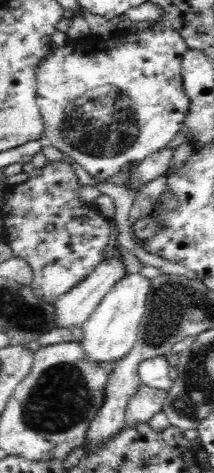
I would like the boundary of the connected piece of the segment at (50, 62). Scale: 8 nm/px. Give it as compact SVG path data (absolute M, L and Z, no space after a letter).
M156 21L156 24L152 25L151 28L143 31L118 32L118 38L120 38L120 46L112 48L112 38L108 37L106 46L104 46L104 42L98 42L100 50L92 50L90 54L88 54L88 50L80 50L80 48L76 48L74 42L67 40L63 46L54 47L51 54L38 65L38 88L36 88L37 98L35 102L39 106L39 112L42 115L45 142L61 150L97 179L110 178L110 176L118 174L124 164L128 164L128 162L137 164L150 156L150 154L164 148L166 144L170 144L175 134L182 129L182 124L186 120L188 106L190 106L190 99L188 99L188 95L186 95L183 88L181 74L182 57L188 47L186 46L186 41L182 39L182 35L176 29L168 26L163 21Z

